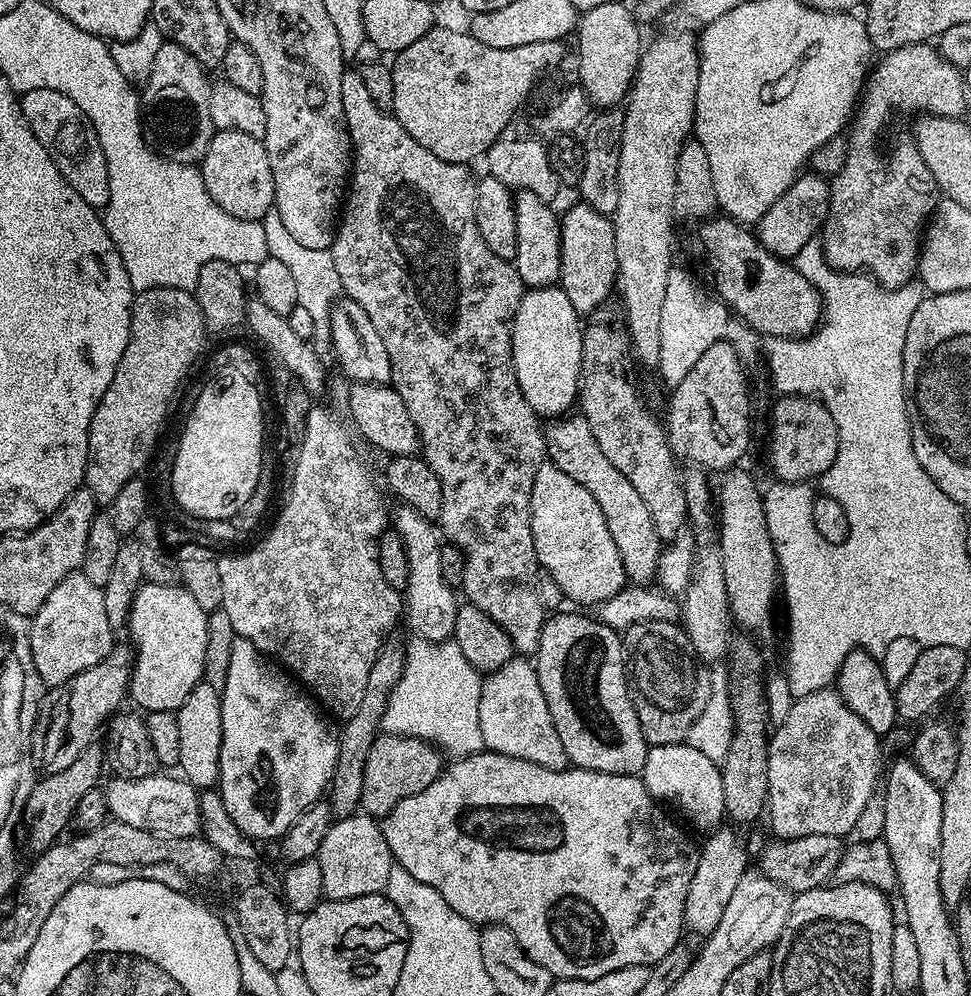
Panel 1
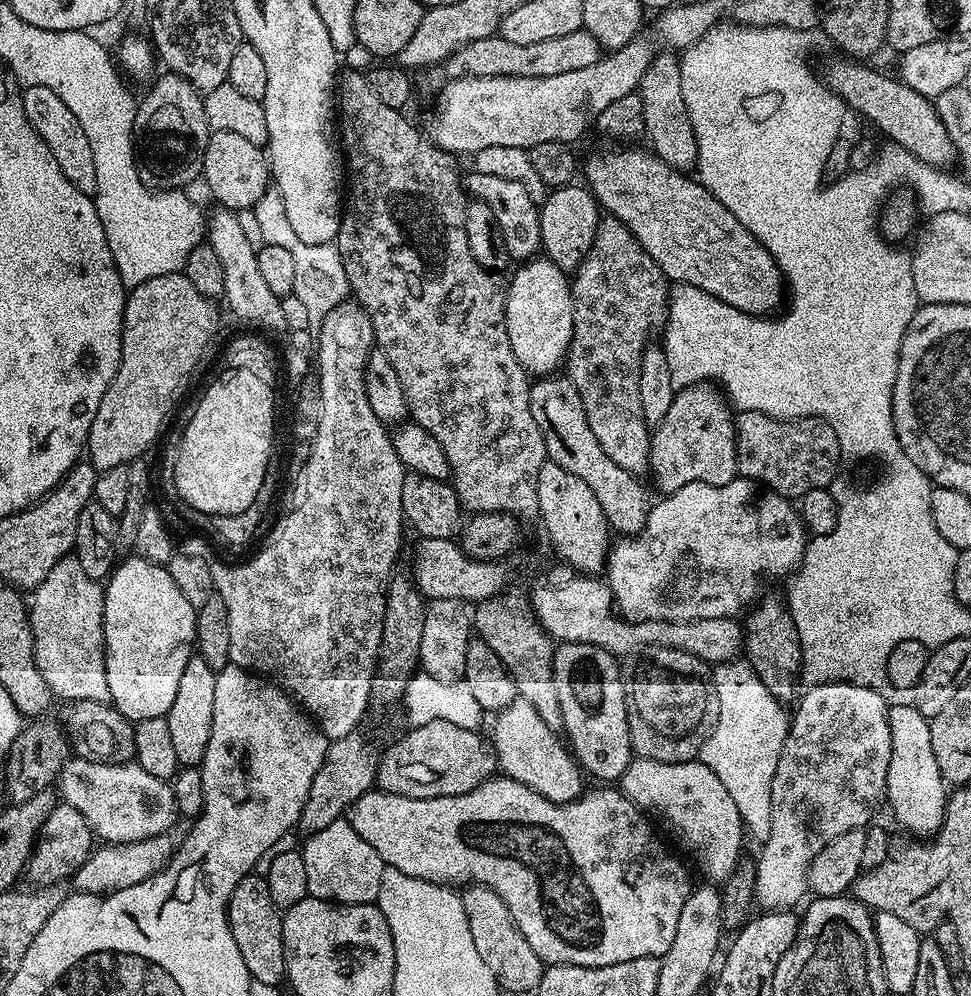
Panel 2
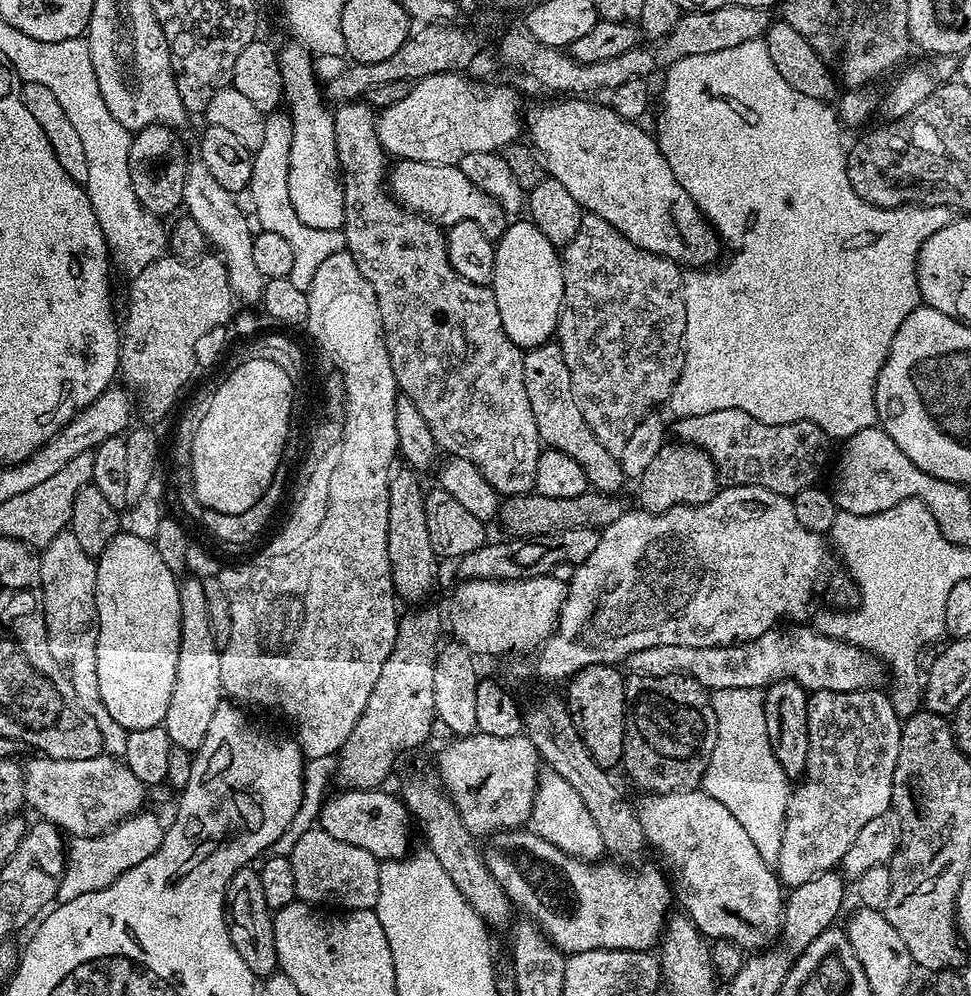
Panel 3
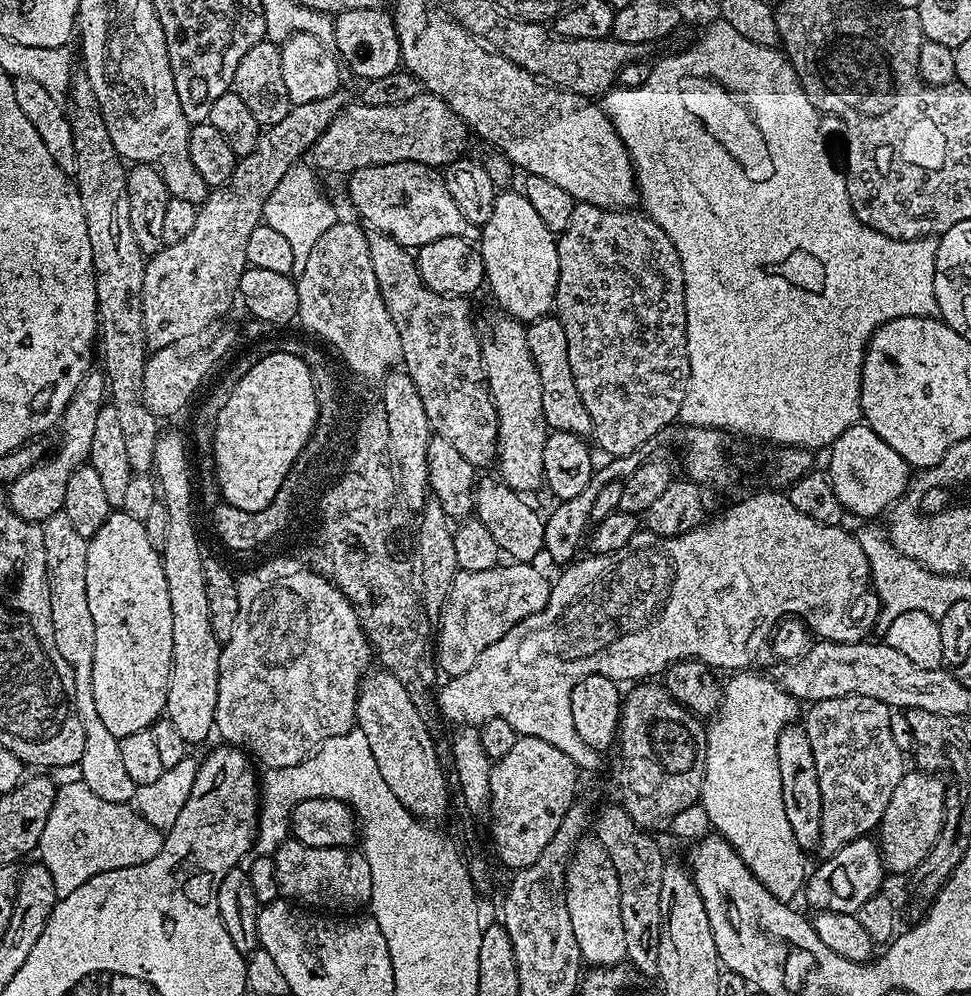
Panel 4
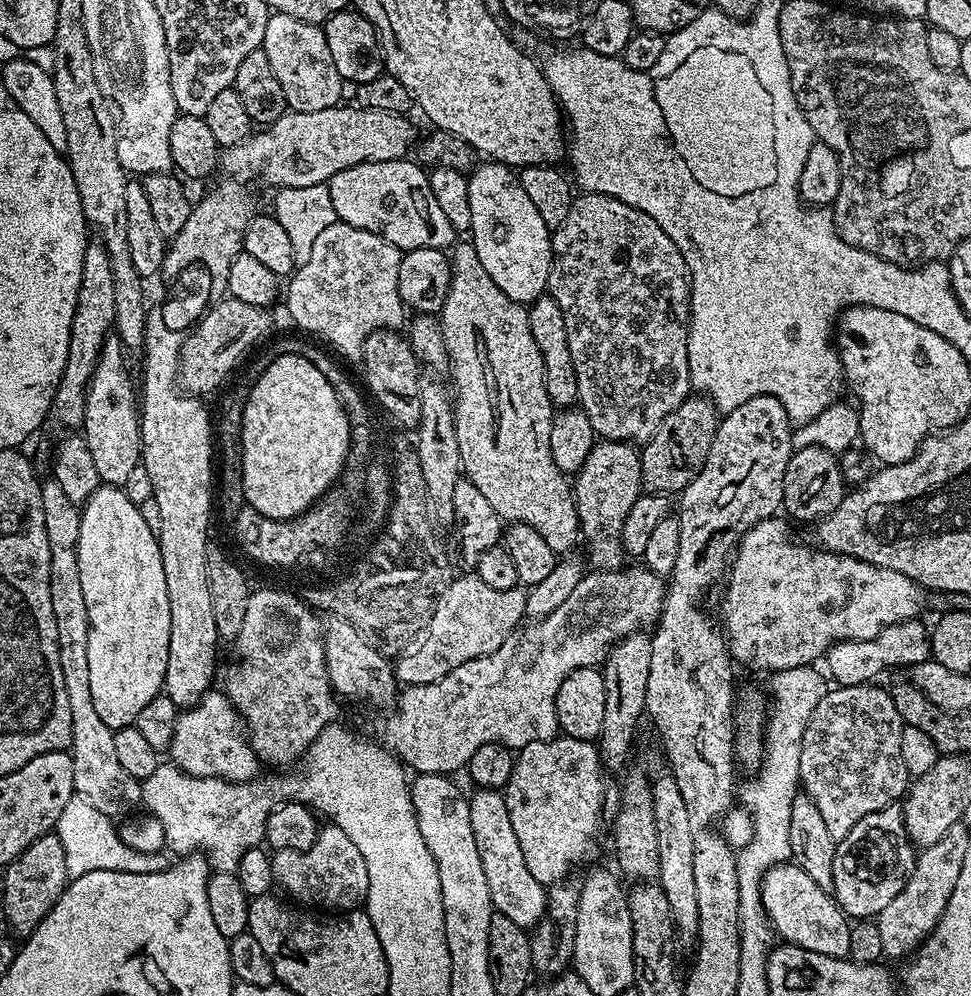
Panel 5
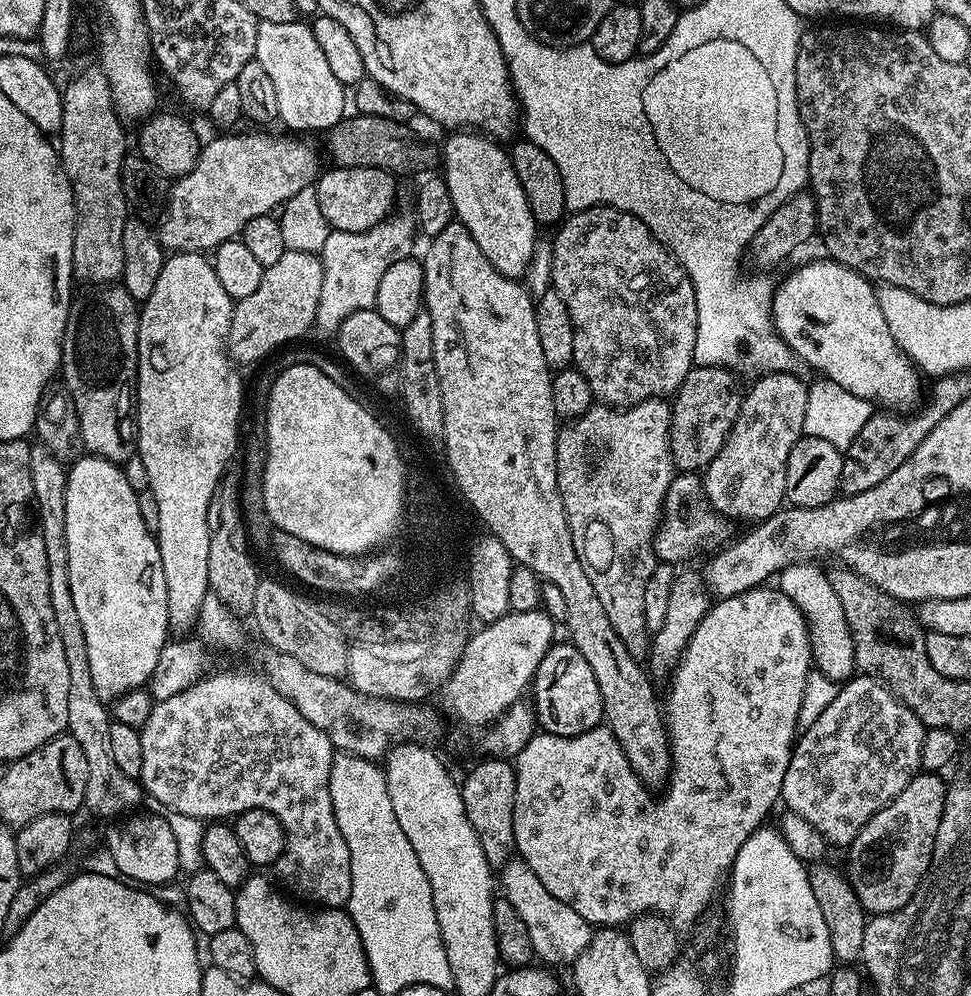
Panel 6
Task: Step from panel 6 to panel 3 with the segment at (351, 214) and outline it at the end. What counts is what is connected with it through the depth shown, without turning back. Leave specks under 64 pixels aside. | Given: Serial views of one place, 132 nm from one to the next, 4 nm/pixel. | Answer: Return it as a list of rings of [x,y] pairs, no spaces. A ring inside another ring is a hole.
[[[396,160],[393,165],[386,176],[387,187],[396,203],[404,205],[409,212],[418,212],[441,226],[473,220],[478,222],[478,226],[482,226],[482,230],[486,230],[486,234],[494,242],[508,228],[510,216],[500,201],[489,192],[483,192],[474,182],[470,182],[470,178],[466,178],[466,174],[462,174],[457,165],[421,160]]]

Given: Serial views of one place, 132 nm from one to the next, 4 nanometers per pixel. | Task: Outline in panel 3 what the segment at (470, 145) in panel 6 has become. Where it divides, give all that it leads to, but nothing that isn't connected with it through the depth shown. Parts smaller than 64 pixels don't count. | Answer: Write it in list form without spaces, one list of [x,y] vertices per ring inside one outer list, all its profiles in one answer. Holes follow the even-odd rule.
[[[516,218],[495,241],[495,246],[494,274],[490,287],[510,342],[517,344],[521,350],[549,343],[556,335],[560,307],[564,304],[562,256],[557,245],[552,244],[531,219]]]

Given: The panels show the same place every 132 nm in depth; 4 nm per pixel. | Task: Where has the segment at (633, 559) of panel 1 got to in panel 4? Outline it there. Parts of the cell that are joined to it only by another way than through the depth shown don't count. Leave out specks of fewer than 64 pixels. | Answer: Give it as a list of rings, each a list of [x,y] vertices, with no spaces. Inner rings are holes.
[[[554,314],[531,321],[526,327],[526,346],[530,346],[530,354],[538,370],[538,382],[542,382],[542,414],[549,429],[591,437],[590,413],[582,402],[582,394],[578,394],[578,385],[574,383],[574,370],[570,370],[570,354],[566,350],[566,330],[562,330],[562,322]]]

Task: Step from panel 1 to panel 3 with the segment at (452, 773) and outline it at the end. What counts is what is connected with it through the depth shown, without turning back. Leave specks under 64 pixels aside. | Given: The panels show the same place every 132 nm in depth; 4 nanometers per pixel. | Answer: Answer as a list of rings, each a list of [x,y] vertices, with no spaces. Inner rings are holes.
[[[344,790],[339,793],[341,796],[333,800],[325,799],[318,813],[318,827],[330,834],[330,838],[338,838],[338,842],[350,842],[350,846],[362,846],[362,850],[370,850],[370,854],[374,854],[381,862],[403,860],[410,852],[408,843],[412,840],[413,825],[403,799],[384,791]],[[509,830],[507,832],[497,832],[483,845],[482,855],[484,864],[498,878],[504,893],[512,899],[513,905],[517,909],[524,911],[523,915],[531,920],[533,924],[538,925],[544,935],[552,941],[554,947],[559,948],[565,954],[574,952],[585,952],[586,950],[598,950],[599,948],[609,948],[610,950],[626,950],[627,952],[646,952],[657,947],[662,933],[666,927],[666,921],[669,919],[670,911],[668,907],[674,904],[674,892],[670,887],[670,880],[663,871],[660,872],[627,872],[624,868],[619,868],[616,864],[604,864],[605,862],[589,862],[579,860],[576,856],[571,856],[562,851],[558,846],[554,846],[538,835],[535,830]]]

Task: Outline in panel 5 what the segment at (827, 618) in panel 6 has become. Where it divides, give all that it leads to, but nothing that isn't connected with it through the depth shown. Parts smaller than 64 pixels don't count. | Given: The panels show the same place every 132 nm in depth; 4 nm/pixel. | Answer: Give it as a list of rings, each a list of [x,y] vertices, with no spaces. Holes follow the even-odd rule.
[[[921,619],[907,620],[902,623],[895,623],[882,630],[881,634],[874,639],[866,640],[843,640],[828,649],[824,662],[827,673],[836,680],[841,687],[860,685],[875,681],[884,670],[894,666],[905,666],[911,668],[921,664],[931,657],[931,635],[927,625],[921,623]]]

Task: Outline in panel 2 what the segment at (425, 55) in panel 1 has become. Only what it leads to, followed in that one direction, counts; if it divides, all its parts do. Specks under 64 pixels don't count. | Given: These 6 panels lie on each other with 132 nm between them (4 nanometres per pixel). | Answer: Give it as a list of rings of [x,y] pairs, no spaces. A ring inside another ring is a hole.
[[[579,28],[574,34],[562,34],[562,38],[546,38],[542,42],[534,42],[530,46],[517,46],[515,42],[506,42],[499,34],[490,38],[482,38],[478,42],[470,42],[462,46],[446,61],[448,76],[541,76],[550,78],[550,74],[566,74],[570,70],[582,70],[586,66],[594,66],[602,55],[598,38],[587,30]]]

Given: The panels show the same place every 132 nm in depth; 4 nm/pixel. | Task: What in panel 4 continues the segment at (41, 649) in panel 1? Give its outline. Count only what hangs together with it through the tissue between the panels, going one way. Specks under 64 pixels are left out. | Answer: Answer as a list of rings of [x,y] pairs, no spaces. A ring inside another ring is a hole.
[[[62,510],[49,520],[43,521],[44,545],[46,546],[46,570],[50,586],[50,618],[54,622],[54,646],[58,646],[58,654],[66,658],[70,670],[74,674],[74,698],[76,713],[82,722],[82,730],[86,734],[86,750],[82,750],[82,758],[78,765],[79,779],[84,781],[98,796],[110,803],[135,801],[137,786],[130,782],[122,763],[118,746],[120,741],[98,718],[98,709],[94,707],[94,682],[92,667],[94,666],[94,617],[90,614],[90,602],[86,602],[86,554],[88,540],[70,522],[70,518]]]

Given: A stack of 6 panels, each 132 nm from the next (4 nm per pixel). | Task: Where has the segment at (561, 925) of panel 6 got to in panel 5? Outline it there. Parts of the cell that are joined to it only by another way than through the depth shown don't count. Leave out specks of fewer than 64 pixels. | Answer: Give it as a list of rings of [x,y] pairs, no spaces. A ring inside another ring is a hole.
[[[476,788],[473,793],[468,796],[470,826],[474,830],[478,854],[482,857],[482,870],[490,886],[493,909],[499,915],[518,922],[520,928],[531,930],[543,918],[544,910],[548,907],[545,885],[540,884],[526,866],[522,846],[518,846],[518,834],[514,834],[514,826],[510,823],[510,810],[506,810],[503,791]]]

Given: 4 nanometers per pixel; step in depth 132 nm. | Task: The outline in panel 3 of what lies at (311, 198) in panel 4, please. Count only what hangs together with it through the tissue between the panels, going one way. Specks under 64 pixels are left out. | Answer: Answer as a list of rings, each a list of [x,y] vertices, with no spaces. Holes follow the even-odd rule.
[[[277,110],[265,115],[265,140],[252,157],[252,177],[247,191],[252,192],[252,204],[256,207],[255,223],[263,231],[279,234],[294,249],[294,270],[290,270],[288,280],[298,286],[298,290],[307,292],[318,274],[318,266],[330,258],[330,254],[345,251],[344,234],[341,230],[314,230],[298,218],[294,202],[290,200],[290,142],[292,141],[292,118],[287,111]]]

